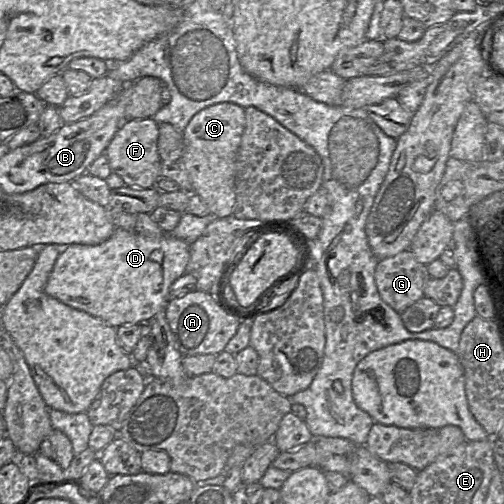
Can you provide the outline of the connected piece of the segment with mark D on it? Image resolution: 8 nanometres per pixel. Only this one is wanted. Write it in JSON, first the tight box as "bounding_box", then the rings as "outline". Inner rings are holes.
{"bounding_box":[44,228,190,325],"outline":[[[117,228],[112,236],[97,245],[71,244],[58,256],[44,288],[47,295],[84,311],[106,324],[123,325],[148,323],[170,301],[169,289],[175,280],[186,273],[190,259],[190,244],[171,234],[144,237],[135,231]]]}

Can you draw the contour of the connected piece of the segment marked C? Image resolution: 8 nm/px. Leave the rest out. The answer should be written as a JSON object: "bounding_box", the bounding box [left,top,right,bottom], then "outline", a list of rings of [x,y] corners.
{"bounding_box":[181,102,245,218],"outline":[[[222,102],[196,113],[183,132],[181,162],[190,175],[193,192],[206,203],[210,216],[224,218],[233,215],[236,203],[235,162],[245,126],[245,109],[231,102]]]}

